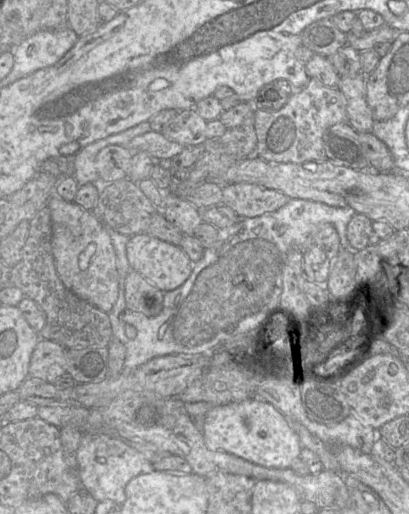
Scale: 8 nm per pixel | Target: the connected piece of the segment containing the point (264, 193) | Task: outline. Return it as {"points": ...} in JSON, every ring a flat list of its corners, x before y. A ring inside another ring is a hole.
{"points":[[247,182,223,184,222,192,222,203,240,218,253,218,276,211,289,201,277,190]]}

